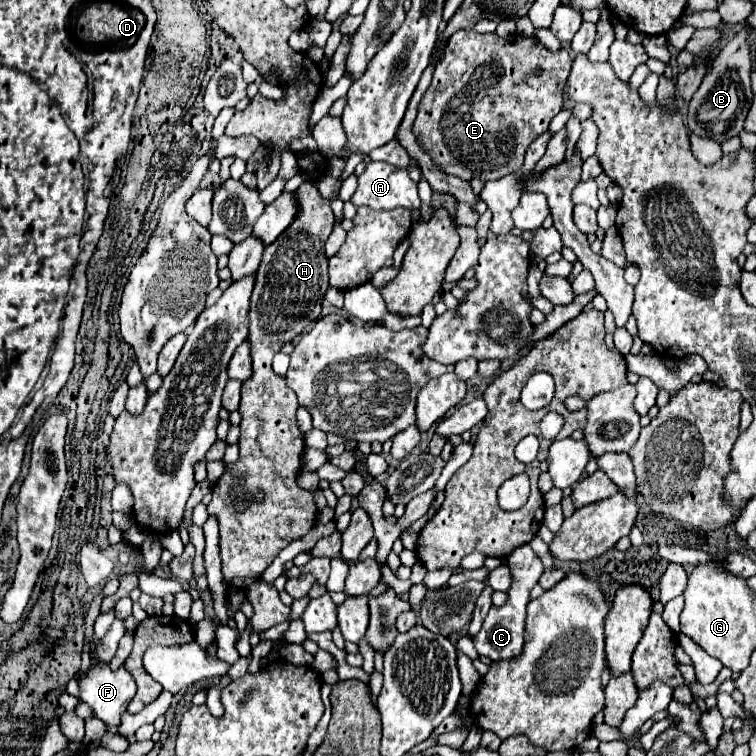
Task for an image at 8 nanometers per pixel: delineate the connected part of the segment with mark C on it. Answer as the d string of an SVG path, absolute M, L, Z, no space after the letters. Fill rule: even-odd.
M529 544L517 548L515 552L511 552L511 556L507 558L507 566L511 570L511 586L507 590L507 602L499 608L489 608L489 614L481 626L481 632L475 636L473 644L475 650L479 652L479 656L487 656L493 662L499 660L509 660L515 658L523 652L523 634L525 634L525 612L527 612L527 604L529 604L529 594L533 590L533 586L539 582L539 576L543 574L543 564L537 558L537 554L531 550Z

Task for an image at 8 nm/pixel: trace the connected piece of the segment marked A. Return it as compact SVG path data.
M367 162L351 202L355 206L369 206L375 210L393 210L399 206L407 210L421 208L417 184L409 178L407 170L381 162Z

